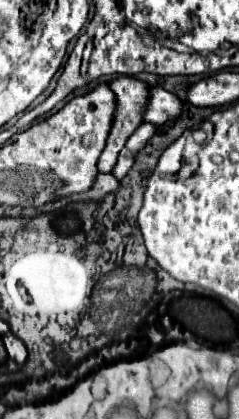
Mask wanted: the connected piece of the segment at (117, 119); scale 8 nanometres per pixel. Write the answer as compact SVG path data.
M120 76L108 82L108 88L116 96L114 124L106 138L106 148L98 158L98 172L110 172L116 164L118 152L126 144L126 138L138 124L142 124L142 110L148 102L148 84L132 76Z

